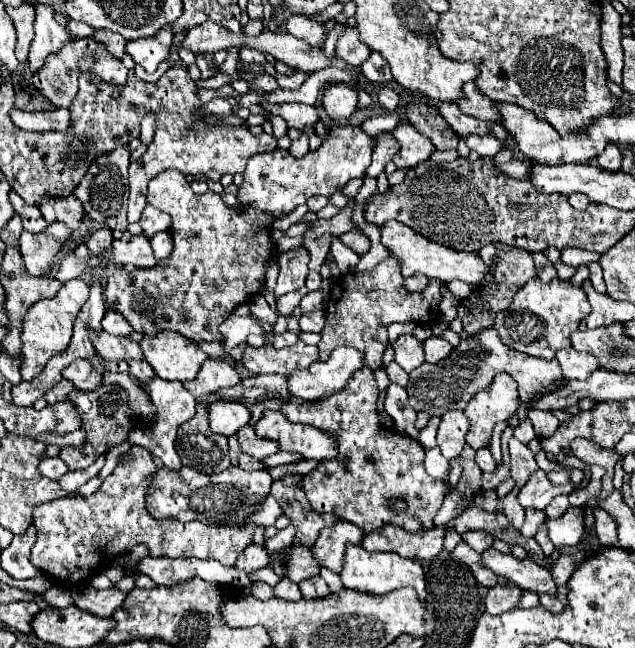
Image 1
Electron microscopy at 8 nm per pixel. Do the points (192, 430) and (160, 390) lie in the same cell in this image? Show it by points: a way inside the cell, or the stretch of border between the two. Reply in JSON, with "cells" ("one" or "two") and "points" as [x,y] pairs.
{"cells":"two","points":[[182,466],[181,458],[179,457],[177,450],[175,449],[177,431],[183,423],[186,423],[196,413],[197,404]]}

